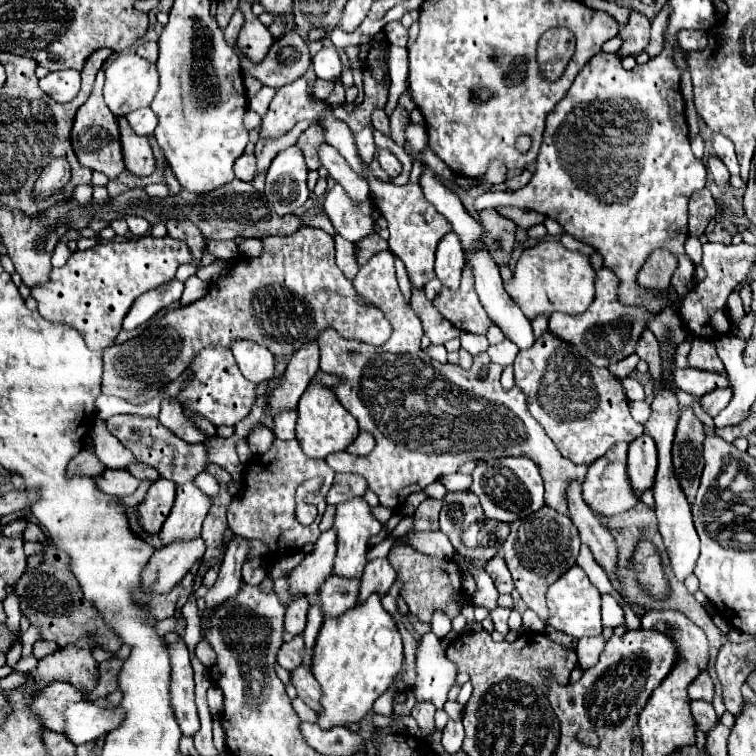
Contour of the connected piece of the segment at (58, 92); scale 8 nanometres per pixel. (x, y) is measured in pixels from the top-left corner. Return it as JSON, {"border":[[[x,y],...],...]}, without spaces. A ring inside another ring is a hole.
{"border":[[[76,70],[48,72],[40,80],[40,88],[56,102],[70,102],[76,98],[76,94],[80,90],[80,72],[76,72]]]}

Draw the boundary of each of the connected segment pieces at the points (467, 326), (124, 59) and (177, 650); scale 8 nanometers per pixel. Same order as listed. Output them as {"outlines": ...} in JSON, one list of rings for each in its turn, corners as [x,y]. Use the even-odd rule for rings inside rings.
{"outlines":[[[[468,268],[462,270],[462,284],[458,290],[442,288],[434,300],[438,312],[450,320],[458,330],[472,332],[472,334],[486,334],[488,326],[492,324],[482,310],[482,304],[474,290],[474,278]]],[[[120,54],[108,64],[106,82],[104,82],[104,98],[108,108],[116,116],[126,116],[138,108],[150,106],[156,92],[158,92],[158,72],[152,62],[140,58],[138,54]]],[[[180,636],[174,644],[170,644],[170,696],[174,706],[176,722],[182,734],[194,736],[200,730],[196,704],[194,704],[194,680],[192,666],[188,658],[188,648],[184,638]]]]}

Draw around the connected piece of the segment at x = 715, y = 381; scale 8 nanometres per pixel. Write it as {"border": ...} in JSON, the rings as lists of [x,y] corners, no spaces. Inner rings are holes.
{"border":[[[678,368],[674,374],[676,386],[692,396],[704,396],[714,388],[726,388],[728,378],[726,374],[708,374],[708,370],[694,370],[694,368]]]}

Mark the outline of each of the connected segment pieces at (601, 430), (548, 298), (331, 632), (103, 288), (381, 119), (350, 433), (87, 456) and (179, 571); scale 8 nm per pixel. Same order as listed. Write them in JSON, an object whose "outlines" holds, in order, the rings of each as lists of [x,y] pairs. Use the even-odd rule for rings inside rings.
{"outlines":[[[[546,332],[540,340],[536,340],[530,350],[518,352],[514,362],[514,378],[516,386],[522,388],[522,392],[528,396],[530,414],[546,430],[546,434],[558,446],[560,454],[578,466],[592,464],[594,460],[604,456],[606,450],[616,442],[632,442],[644,432],[642,424],[634,422],[634,418],[630,416],[622,382],[614,374],[610,374],[608,368],[594,368],[586,358],[578,354],[574,346],[558,340],[550,332]]],[[[544,240],[522,252],[518,258],[512,278],[504,282],[510,298],[520,304],[520,310],[528,320],[534,320],[540,314],[564,312],[564,314],[582,314],[588,310],[594,300],[594,278],[596,272],[590,266],[588,256],[566,250],[560,242]]],[[[376,558],[366,564],[360,578],[358,600],[366,600],[362,606],[348,610],[338,618],[326,618],[314,644],[314,662],[312,674],[320,682],[322,694],[320,712],[316,724],[322,730],[332,730],[334,726],[348,726],[360,722],[374,702],[388,690],[402,666],[402,638],[396,630],[394,618],[382,608],[380,596],[390,590],[396,580],[396,572],[390,568],[386,558]]],[[[170,236],[108,240],[90,250],[76,250],[62,268],[52,270],[46,284],[32,288],[32,296],[38,300],[42,318],[72,326],[80,334],[94,334],[94,338],[84,338],[84,342],[90,350],[102,350],[114,344],[132,302],[140,294],[170,282],[180,264],[196,264],[182,240]]],[[[376,110],[376,112],[374,112],[372,124],[374,124],[374,128],[378,128],[382,134],[390,134],[390,128],[388,128],[388,116],[386,116],[384,110]]],[[[310,384],[308,390],[302,394],[298,402],[298,422],[296,422],[296,440],[302,446],[302,452],[310,458],[326,458],[328,454],[336,454],[346,450],[358,436],[358,422],[356,418],[334,398],[332,390],[322,384]]],[[[82,450],[70,460],[70,474],[86,474],[86,476],[98,476],[102,474],[106,466],[96,458],[94,452]]],[[[196,538],[190,542],[174,542],[156,550],[142,570],[142,586],[152,594],[168,594],[186,572],[190,572],[192,564],[204,556],[204,540]]]]}

